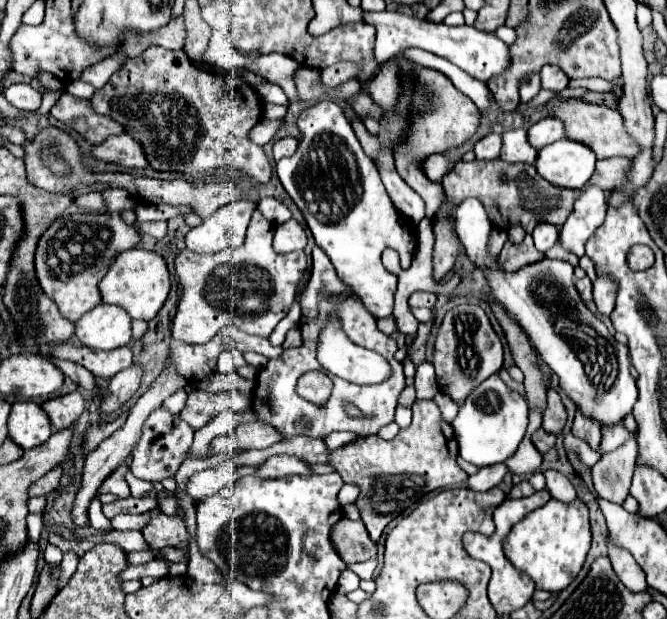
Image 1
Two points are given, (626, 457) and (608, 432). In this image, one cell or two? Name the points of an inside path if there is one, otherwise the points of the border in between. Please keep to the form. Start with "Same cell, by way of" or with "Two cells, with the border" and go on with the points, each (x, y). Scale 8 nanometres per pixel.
Two cells, with the border (601, 454), (616, 450), (618, 447), (620, 447), (621, 444), (624, 444), (625, 440), (629, 439), (629, 432)

